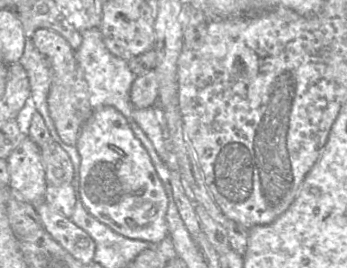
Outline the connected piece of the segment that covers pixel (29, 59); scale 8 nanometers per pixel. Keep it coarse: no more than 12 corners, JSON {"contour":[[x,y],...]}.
{"contour":[[26,39],[19,65],[52,138],[60,143],[48,110],[51,70]]}

